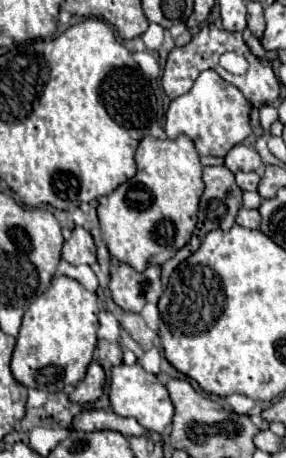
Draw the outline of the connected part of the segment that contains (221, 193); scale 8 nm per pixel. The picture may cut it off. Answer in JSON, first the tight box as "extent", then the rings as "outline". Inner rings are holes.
{"extent":[166,165,242,269],"outline":[[[218,165],[218,167],[204,167],[204,195],[200,197],[200,209],[198,209],[198,223],[196,223],[196,229],[192,233],[192,239],[176,253],[176,257],[172,257],[166,265],[170,269],[174,269],[180,261],[184,261],[186,257],[190,257],[198,247],[200,247],[200,241],[204,239],[204,235],[208,231],[214,231],[214,229],[222,229],[222,231],[228,231],[232,225],[234,225],[234,219],[242,207],[242,191],[240,187],[236,185],[234,181],[234,173],[226,167],[226,165]]]}

